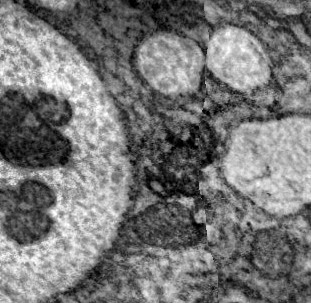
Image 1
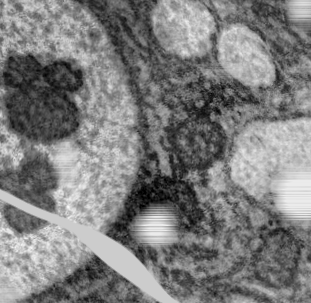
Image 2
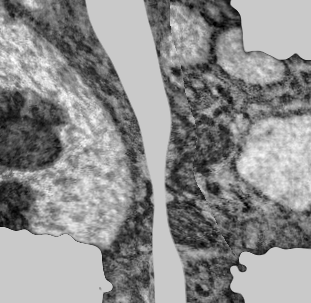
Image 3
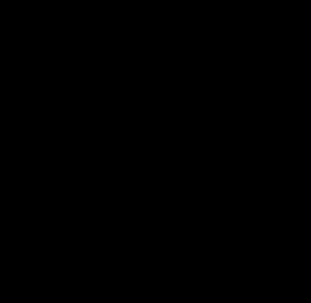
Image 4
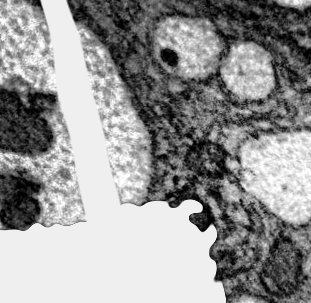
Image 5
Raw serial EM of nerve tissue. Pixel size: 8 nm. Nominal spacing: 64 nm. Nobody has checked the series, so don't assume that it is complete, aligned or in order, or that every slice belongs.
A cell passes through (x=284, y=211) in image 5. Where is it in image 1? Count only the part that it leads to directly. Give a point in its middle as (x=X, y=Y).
(x=280, y=163)

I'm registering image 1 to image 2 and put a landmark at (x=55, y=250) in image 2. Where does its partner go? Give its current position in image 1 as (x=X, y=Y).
(x=57, y=261)

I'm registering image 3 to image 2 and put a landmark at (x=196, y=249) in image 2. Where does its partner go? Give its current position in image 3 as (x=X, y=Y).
(x=218, y=262)

